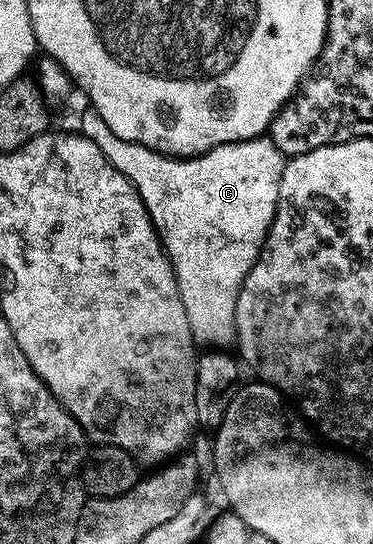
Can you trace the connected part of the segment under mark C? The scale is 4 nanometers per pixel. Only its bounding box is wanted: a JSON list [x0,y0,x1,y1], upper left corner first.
[78,109,288,345]

